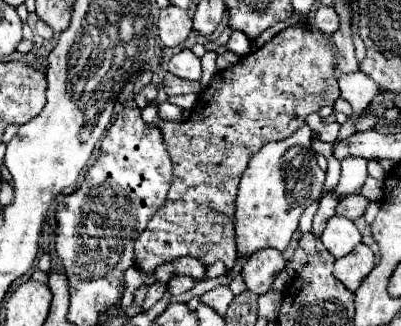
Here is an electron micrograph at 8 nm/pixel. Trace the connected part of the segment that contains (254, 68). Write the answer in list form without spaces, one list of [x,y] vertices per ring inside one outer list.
[[[291,26],[283,32],[279,32],[271,42],[267,42],[265,46],[261,46],[259,50],[247,54],[239,64],[235,66],[229,66],[225,70],[219,70],[213,80],[209,82],[209,86],[199,94],[199,102],[197,106],[193,108],[191,116],[185,120],[185,122],[169,122],[169,120],[163,120],[159,118],[159,110],[157,110],[157,104],[151,102],[149,106],[143,108],[143,120],[147,124],[155,124],[159,126],[159,130],[163,132],[163,140],[167,144],[167,152],[171,156],[171,162],[175,164],[173,168],[173,182],[171,182],[171,190],[167,194],[167,204],[163,204],[163,208],[159,208],[159,212],[149,220],[145,232],[139,236],[139,240],[135,242],[135,266],[147,274],[153,274],[155,268],[161,264],[161,262],[167,262],[167,260],[175,260],[175,258],[181,258],[181,256],[193,256],[197,258],[205,268],[215,264],[217,260],[221,260],[225,264],[225,274],[231,272],[231,268],[235,266],[235,236],[233,236],[233,212],[235,212],[235,196],[237,196],[237,188],[239,188],[239,180],[241,180],[241,174],[245,172],[251,156],[255,152],[259,152],[267,142],[275,142],[275,140],[285,140],[287,136],[291,136],[295,130],[299,130],[301,126],[305,126],[305,118],[313,112],[319,112],[319,108],[323,106],[333,106],[335,100],[339,98],[339,86],[337,86],[337,78],[333,74],[333,68],[335,68],[335,52],[333,52],[333,44],[331,40],[327,38],[327,34],[321,34],[317,28],[311,28],[311,26]]]

